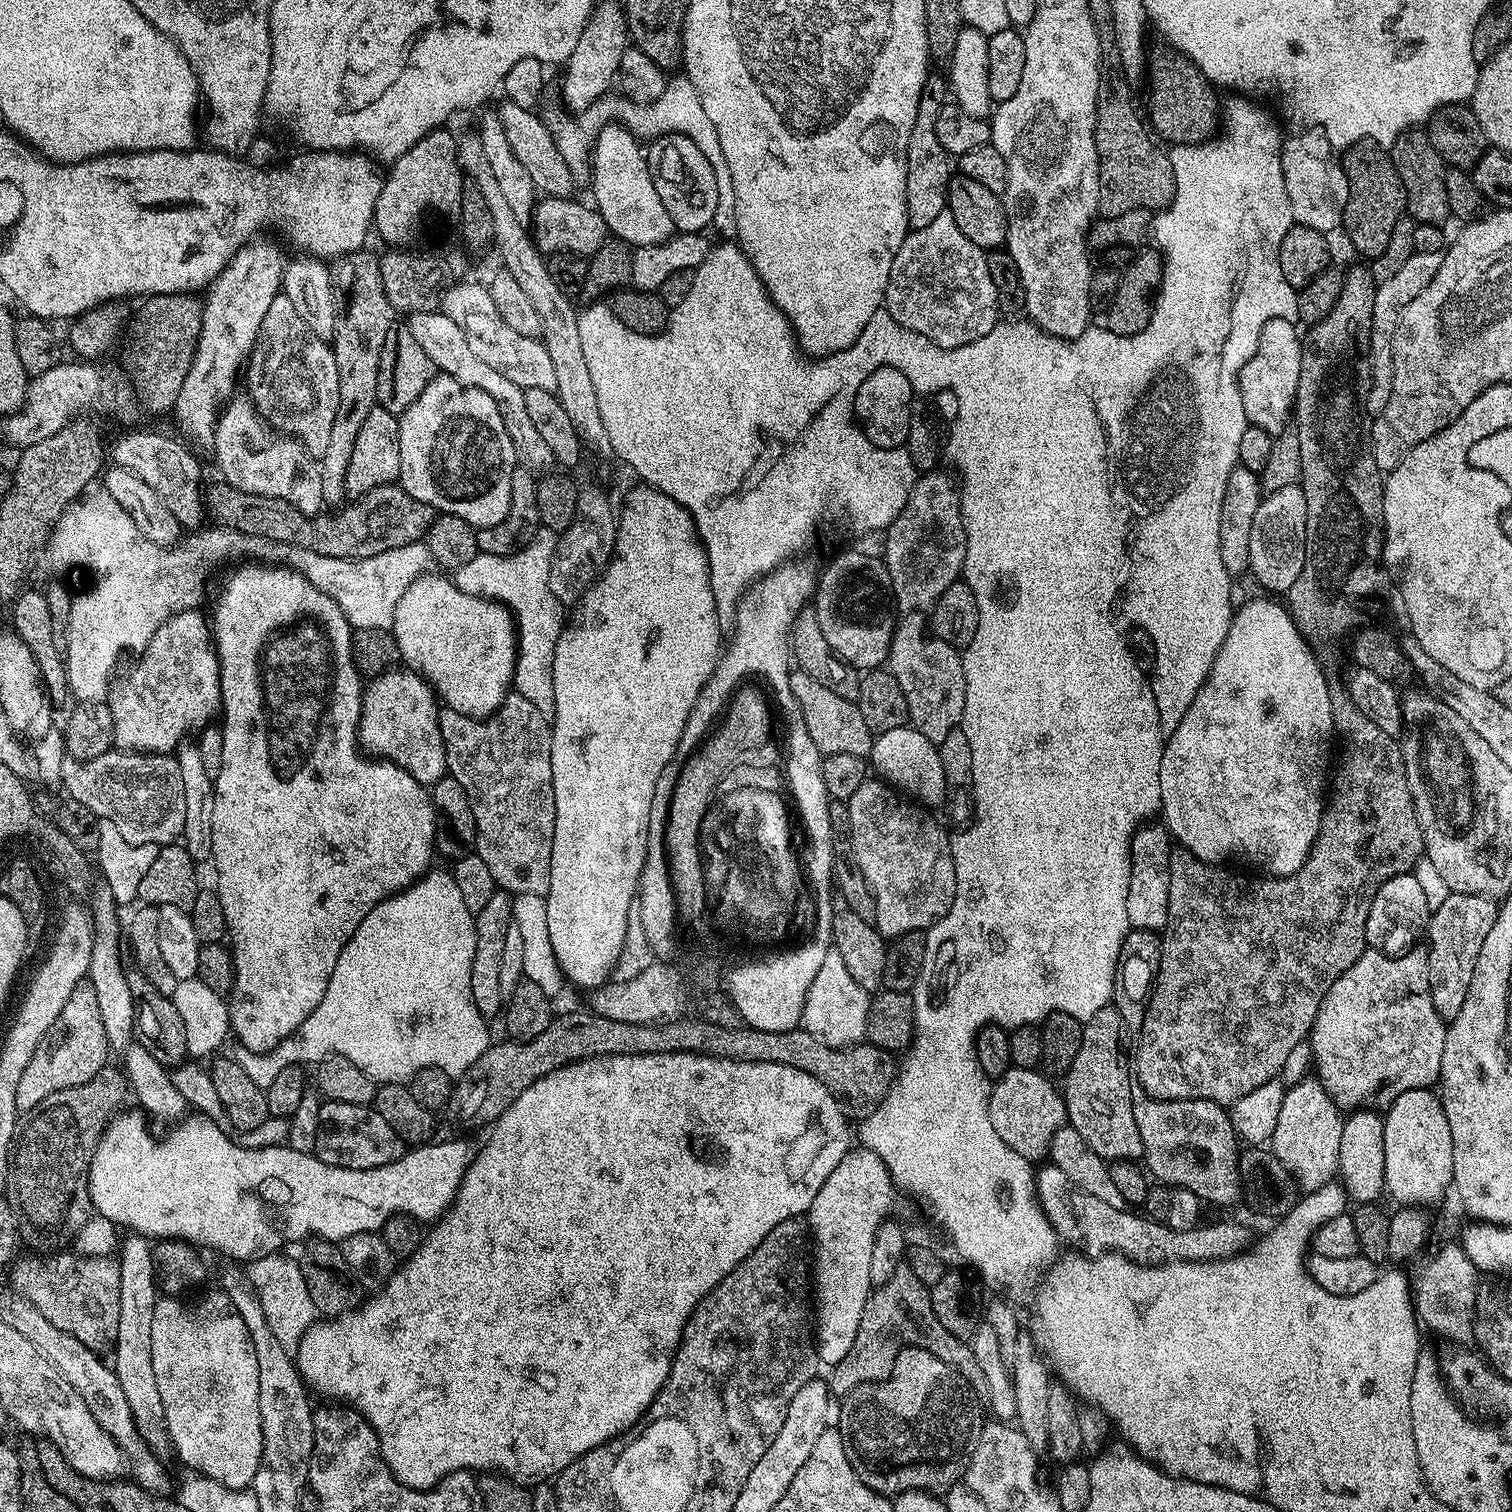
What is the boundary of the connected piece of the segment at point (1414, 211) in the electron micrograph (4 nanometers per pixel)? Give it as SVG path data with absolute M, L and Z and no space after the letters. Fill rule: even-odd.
M1420 126L1408 129L1392 143L1390 155L1398 170L1398 178L1402 178L1407 215L1417 224L1443 225L1452 211L1444 181L1446 165L1438 150L1434 150L1427 131Z

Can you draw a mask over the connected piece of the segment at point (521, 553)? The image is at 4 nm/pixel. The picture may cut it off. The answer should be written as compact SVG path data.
M541 527L535 538L514 554L499 556L481 552L454 572L454 582L462 591L496 600L512 613L516 621L514 688L548 721L554 718L554 652L566 627L565 609L550 590L550 566L554 562L557 539L557 533Z

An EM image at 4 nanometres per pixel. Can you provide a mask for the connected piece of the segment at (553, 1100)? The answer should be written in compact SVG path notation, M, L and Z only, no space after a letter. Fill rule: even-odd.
M659 1052L659 1053L658 1053L658 1054L622 1054L622 1055L621 1055L621 1056L591 1056L591 1057L590 1057L590 1058L589 1058L589 1059L588 1059L588 1060L575 1060L575 1062L574 1062L574 1063L573 1063L573 1064L564 1064L564 1065L563 1065L563 1066L561 1066L561 1068L556 1068L556 1069L554 1069L554 1071L552 1071L552 1072L551 1072L551 1073L550 1073L550 1074L546 1074L546 1075L545 1075L545 1076L543 1076L543 1077L542 1077L542 1078L540 1078L540 1079L539 1079L539 1080L538 1080L538 1082L534 1082L534 1086L530 1086L530 1087L529 1087L529 1088L527 1088L527 1089L526 1089L526 1090L522 1090L522 1094L518 1094L518 1098L514 1098L514 1102L510 1102L510 1106L509 1106L509 1107L508 1107L508 1108L507 1108L507 1109L506 1109L506 1110L505 1110L505 1112L503 1112L503 1114L502 1114L502 1115L500 1115L500 1116L499 1116L499 1118L498 1118L498 1119L496 1119L496 1122L495 1122L495 1124L493 1124L493 1125L491 1125L491 1128L490 1128L490 1131L489 1131L489 1132L492 1132L492 1133L490 1133L490 1134L489 1134L489 1136L488 1136L488 1141L486 1141L486 1142L485 1142L485 1144L484 1144L484 1145L482 1145L482 1146L481 1146L481 1148L478 1148L478 1151L477 1151L477 1152L476 1152L476 1153L475 1153L475 1155L473 1155L473 1158L472 1158L472 1165L471 1165L471 1166L469 1166L469 1167L468 1167L468 1169L467 1169L467 1170L466 1170L466 1174L465 1174L465 1175L464 1175L464 1176L463 1176L463 1177L462 1177L462 1179L460 1179L460 1188L459 1188L459 1189L458 1189L458 1191L456 1191L456 1199L455 1199L455 1200L453 1200L453 1202L452 1202L452 1207L451 1207L451 1208L449 1208L449 1209L448 1209L448 1211L447 1211L447 1212L445 1212L445 1213L444 1213L444 1215L443 1215L443 1216L441 1216L441 1217L440 1217L440 1219L439 1219L439 1221L438 1221L438 1222L436 1222L436 1223L433 1223L433 1224L432 1224L432 1225L431 1225L431 1227L429 1227L429 1228L432 1228L432 1229L430 1229L430 1230L429 1230L429 1232L428 1232L428 1229L427 1229L427 1232L426 1232L426 1235L425 1235L425 1236L424 1236L424 1237L423 1237L423 1239L421 1239L421 1241L420 1241L420 1245L419 1245L419 1246L418 1246L418 1250L414 1250L414 1254L413 1254L413 1255L412 1255L412 1256L409 1256L409 1257L407 1257L407 1259L405 1259L405 1260L404 1260L404 1261L403 1261L403 1263L401 1263L401 1264L404 1264L404 1265L402 1265L402 1266L401 1266L401 1268L400 1268L400 1265L399 1265L399 1267L397 1267L397 1268L396 1268L396 1269L395 1269L395 1271L393 1271L393 1274L392 1274L392 1277L390 1277L390 1278L389 1278L389 1279L388 1279L388 1280L387 1280L387 1281L386 1281L386 1282L385 1282L385 1283L384 1283L384 1284L383 1284L383 1285L382 1285L382 1290L380 1290L380 1291L377 1291L377 1292L376 1292L376 1293L375 1293L375 1294L372 1294L372 1295L369 1295L369 1296L372 1296L372 1297L370 1297L370 1298L369 1298L369 1300L368 1300L368 1297L367 1297L367 1299L365 1299L365 1300L364 1300L364 1301L363 1301L363 1303L361 1303L361 1305L360 1305L360 1307L359 1307L359 1308L357 1308L357 1309L355 1309L355 1310L353 1310L353 1311L350 1311L350 1312L344 1312L344 1313L343 1313L343 1314L342 1314L342 1315L340 1315L340 1316L334 1316L334 1317L331 1317L331 1318L320 1318L320 1319L317 1319L317 1321L316 1321L316 1323L315 1323L315 1324L311 1324L311 1325L310 1325L310 1327L308 1327L308 1329L307 1329L307 1330L306 1330L306 1334L305 1334L305 1335L304 1335L304 1337L302 1337L302 1339L301 1339L301 1340L300 1340L300 1344L299 1344L299 1346L297 1346L297 1348L296 1348L296 1349L294 1349L294 1359L295 1359L295 1362L296 1362L296 1369L298 1369L298 1370L299 1370L299 1372L300 1372L300 1378L301 1378L301 1380L303 1380L303 1381L304 1381L304 1383L305 1383L305 1385L307 1385L307 1387L308 1387L308 1388L309 1388L309 1389L311 1389L311 1391L312 1391L312 1392L313 1392L313 1393L316 1393L316 1392L321 1392L321 1394L322 1394L322 1395L324 1395L324 1396L328 1396L328 1397L324 1397L324 1398L327 1398L327 1399L328 1399L328 1400L329 1400L329 1401L332 1401L332 1402L339 1402L339 1403L341 1403L341 1404L343 1404L343 1405L345 1405L345 1406L351 1406L351 1407L353 1407L353 1408L355 1408L355 1409L356 1409L356 1411L358 1411L358 1412L360 1412L360 1413L362 1413L362 1415L364 1415L364 1420L365 1420L365 1421L366 1421L366 1422L370 1422L370 1426L371 1426L371 1427L372 1427L372 1429L373 1429L373 1430L374 1430L374 1434L378 1434L378 1442L379 1442L379 1443L380 1443L380 1453L381 1453L381 1454L382 1454L382 1458L383 1458L383 1459L384 1459L384 1461L385 1461L385 1462L386 1462L386 1466L390 1466L390 1470L391 1470L391 1471L392 1471L392 1473L394 1473L394 1475L395 1475L395 1476L397 1476L397 1477L398 1477L398 1479L399 1479L399 1480L400 1480L400 1481L401 1481L401 1482L402 1482L402 1483L404 1483L404 1484L405 1484L405 1485L406 1485L406 1486L410 1486L410 1487L411 1487L411 1488L422 1488L422 1489L425 1489L425 1488L434 1488L434 1487L436 1487L436 1485L437 1485L437 1484L439 1484L439 1483L440 1483L440 1481L441 1481L441 1480L443 1480L443 1479L444 1479L444 1477L446 1477L446 1476L449 1476L449 1474L450 1474L450 1473L451 1473L451 1472L466 1472L466 1471L469 1471L469 1470L471 1470L471 1471L472 1471L472 1472L473 1472L473 1473L476 1473L476 1474L487 1474L487 1473L490 1473L490 1472L499 1472L499 1473L500 1473L500 1475L502 1475L502 1476L506 1476L506 1477L508 1477L508 1479L510 1479L510 1480L515 1480L515 1481L516 1481L516 1483L518 1483L518 1484L523 1484L523 1485L525 1485L525 1486L528 1486L528 1485L531 1485L531 1483L530 1483L530 1482L531 1482L531 1480L540 1480L540 1481L536 1481L536 1482L544 1482L544 1481L547 1481L547 1480L544 1480L544 1479L546 1479L546 1478L547 1478L547 1476L549 1476L549 1478L555 1478L555 1477L557 1477L557 1476L559 1476L559 1474L560 1474L560 1472L561 1472L561 1471L562 1471L562 1470L566 1470L566 1466L570 1466L570 1465L571 1465L571 1464L573 1464L573 1462L575 1462L575 1461L576 1461L576 1459L578 1459L578 1457L580 1457L580 1456L581 1456L581 1455L582 1455L582 1454L586 1454L586 1453L587 1453L587 1452L589 1452L589 1451L590 1451L590 1450L594 1450L594 1449L595 1449L595 1448L597 1448L597 1447L598 1447L598 1446L602 1446L602 1445L603 1445L603 1444L604 1444L604 1443L606 1443L606 1441L607 1441L607 1440L612 1440L612 1439L613 1439L613 1438L615 1438L615 1436L622 1436L622 1435L625 1435L625 1433L627 1433L627 1432L628 1432L628 1431L629 1431L629 1430L632 1430L632 1429L635 1429L635 1428L636 1428L636 1427L637 1427L637 1425L639 1425L639 1424L640 1424L640 1423L641 1423L641 1421L643 1421L643 1420L644 1420L644 1419L645 1419L645 1416L646 1416L646 1413L647 1413L647 1411L648 1411L648 1407L649 1407L649 1406L650 1406L650 1405L651 1405L651 1404L652 1404L652 1403L653 1403L653 1402L654 1402L654 1398L655 1398L655 1397L656 1397L656 1396L657 1396L657 1395L658 1395L658 1393L659 1393L659 1392L660 1392L660 1391L661 1391L661 1390L662 1390L662 1386L663 1386L663 1385L664 1385L664 1383L665 1383L665 1382L666 1382L666 1378L667 1378L667 1377L668 1377L668 1375L669 1375L669 1374L670 1374L670 1370L671 1370L671 1369L672 1369L672 1360L673 1360L673 1358L675 1358L675 1356L676 1356L676 1350L677 1350L677 1348L679 1348L679 1346L680 1346L680 1336L681 1336L681 1334L683 1334L683 1332L684 1332L684 1327L685 1327L685 1326L686 1326L686 1322L687 1322L687 1321L688 1321L688 1319L690 1319L690 1317L692 1317L692 1312L693 1312L693 1311L694 1311L694 1310L695 1310L695 1309L696 1309L696 1308L697 1308L697 1307L698 1307L698 1305L699 1305L699 1304L700 1304L700 1300L701 1300L701 1299L702 1299L702 1298L706 1298L706 1294L710 1294L710 1290L714 1290L714 1286L718 1286L718 1285L719 1285L719 1284L720 1284L720 1283L722 1283L722 1282L723 1282L723 1281L724 1281L724 1279L725 1279L725 1278L726 1278L726 1274L730 1274L730 1270L734 1270L734 1269L735 1269L735 1268L737 1268L737 1266L738 1266L738 1265L739 1265L739 1264L741 1264L741 1263L742 1263L742 1261L743 1261L743 1260L745 1260L745 1259L746 1259L746 1258L747 1258L747 1257L748 1257L748 1256L749 1256L749 1254L751 1254L751 1253L752 1253L752 1251L754 1251L754 1250L755 1250L755 1248L756 1248L756 1247L757 1247L757 1246L759 1246L759 1244L760 1244L760 1243L761 1243L761 1242L762 1242L762 1238L766 1238L766 1234L770 1234L770 1230L774 1230L774 1226L778 1226L778 1225L779 1225L779 1224L781 1224L781 1223L782 1223L782 1222L786 1222L786 1221L787 1221L787 1220L794 1220L794 1219L797 1219L797 1218L800 1218L800 1217L803 1217L803 1216L804 1216L804 1215L805 1215L805 1213L807 1213L807 1211L808 1211L808 1207L810 1207L810 1206L811 1206L811 1205L812 1205L812 1203L813 1203L813 1202L814 1202L814 1194L818 1194L818 1190L822 1190L822 1182L826 1182L826 1178L830 1178L830 1170L834 1170L834 1166L838 1166L838 1162L842 1162L842 1158L843 1158L843 1157L844 1157L844 1155L845 1155L845 1154L847 1154L847 1152L848 1152L848 1151L849 1151L849 1150L850 1150L850 1143L849 1143L849 1144L848 1144L848 1124L850 1124L850 1120L849 1120L849 1117L847 1117L847 1116L845 1116L845 1115L843 1115L843 1114L838 1114L838 1113L839 1113L839 1112L840 1112L840 1111L841 1111L841 1107L840 1107L840 1104L839 1104L839 1102L838 1102L838 1101L837 1101L837 1100L836 1100L836 1099L835 1099L835 1098L833 1098L833 1097L832 1097L832 1095L831 1095L831 1094L830 1094L830 1090L826 1090L826 1086L822 1086L822 1082L818 1082L818 1078L814 1078L814 1077L813 1077L813 1076L811 1076L811 1075L810 1075L810 1074L806 1074L806 1070L798 1070L798 1069L797 1069L797 1068L795 1068L795 1067L794 1067L794 1066L786 1066L786 1065L785 1065L785 1064L779 1064L779 1063L778 1063L778 1062L754 1062L754 1061L753 1061L753 1060L725 1060L725 1059L724 1059L724 1057L723 1057L723 1056L710 1056L710 1055L707 1055L707 1054L700 1054L700 1055L697 1055L697 1056L696 1056L696 1057L695 1057L695 1055L694 1055L694 1054L693 1054L693 1053L690 1053L690 1052ZM692 1120L693 1120L693 1122L694 1122L694 1123L696 1123L696 1124L704 1124L704 1128L705 1128L705 1130L706 1130L706 1131L708 1131L708 1132L712 1132L712 1144L713 1144L713 1146L714 1146L714 1147L716 1147L716 1157L714 1157L714 1158L713 1158L713 1160L703 1160L703 1158L702 1158L702 1157L700 1157L700 1156L692 1156ZM752 1160L760 1160L760 1168L755 1168L755 1166L754 1166L754 1165L752 1165Z

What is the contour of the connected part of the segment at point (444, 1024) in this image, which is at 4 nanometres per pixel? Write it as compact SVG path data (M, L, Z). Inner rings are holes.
M429 870L419 880L409 884L404 891L397 892L395 896L389 896L387 900L374 906L374 910L370 910L370 914L366 914L366 918L362 918L358 930L354 930L354 934L350 934L350 942L346 942L346 946L342 946L342 954L338 954L338 962L334 965L334 974L330 974L326 994L322 994L322 1002L318 1002L318 1006L314 1006L314 1014L310 1014L310 1018L306 1018L306 1022L302 1022L302 1026L298 1026L296 1032L287 1036L282 1043L274 1046L268 1052L252 1052L249 1048L241 1047L240 1053L235 1053L234 1059L237 1064L242 1066L242 1070L250 1078L250 1082L254 1082L262 1089L268 1089L274 1078L278 1077L286 1067L294 1067L298 1062L304 1066L307 1066L306 1064L312 1066L327 1059L330 1055L350 1058L350 1062L354 1062L354 1066L358 1066L358 1070L365 1072L371 1080L375 1080L377 1085L404 1084L411 1081L414 1073L423 1068L437 1068L450 1077L459 1078L464 1075L466 1070L470 1070L470 1066L474 1066L474 1062L478 1062L478 1058L482 1058L482 1054L490 1046L487 1026L489 1023L481 1015L478 1006L474 1006L474 998L470 994L470 966L474 962L475 949L476 917L473 912L466 910L466 901L462 899L462 894L458 891L458 882L454 882L451 871Z

